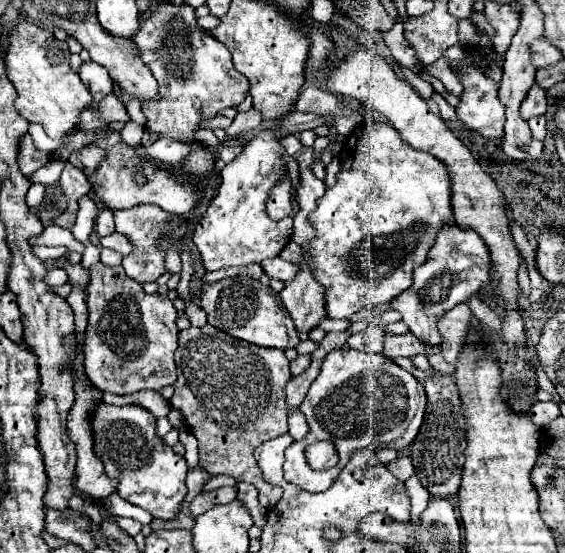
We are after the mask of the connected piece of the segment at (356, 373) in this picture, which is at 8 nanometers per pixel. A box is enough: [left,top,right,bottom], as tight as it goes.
[284,349,426,491]

